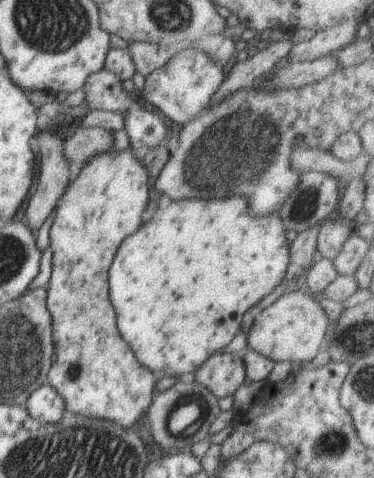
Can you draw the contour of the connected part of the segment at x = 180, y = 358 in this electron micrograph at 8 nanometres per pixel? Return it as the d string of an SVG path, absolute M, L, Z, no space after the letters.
M230 195L224 199L172 200L168 207L158 209L154 213L152 221L144 223L134 235L126 237L116 253L112 267L110 267L110 299L116 309L118 329L124 337L124 341L134 349L140 363L146 365L148 369L152 369L159 377L182 375L182 373L196 371L213 353L223 351L224 347L239 333L244 313L250 307L264 301L264 297L270 295L272 290L284 281L291 256L291 245L288 245L286 238L287 232L288 229L278 211L268 214L266 217L256 217L256 215L248 213L248 201L244 195Z

